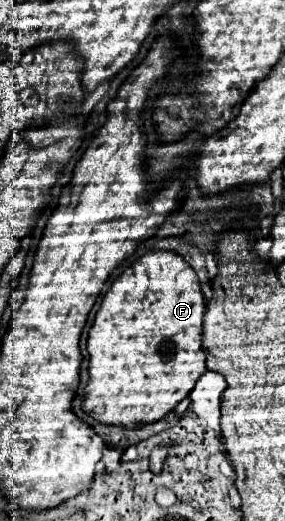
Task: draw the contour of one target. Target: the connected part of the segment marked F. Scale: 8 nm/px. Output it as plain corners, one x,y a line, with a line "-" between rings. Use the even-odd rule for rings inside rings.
149,251
147,255
143,255
141,259
137,259
131,267
127,267
111,285
111,289
107,291
107,295
101,301
101,307
95,315
95,321
89,329
89,339
87,339
87,351
89,351
89,381
85,387
85,395
83,395
83,411
89,413
95,421
103,423
103,425
117,425
117,427
137,427
137,425
147,425
147,423
155,423
159,419
163,419
169,411
173,411
173,407
177,403
181,403
189,391
193,389
195,381
207,371
205,367
205,353
203,353
203,313
205,313
205,299
201,295
201,283
195,275
195,271
189,267
189,263
179,257
177,253
171,251

